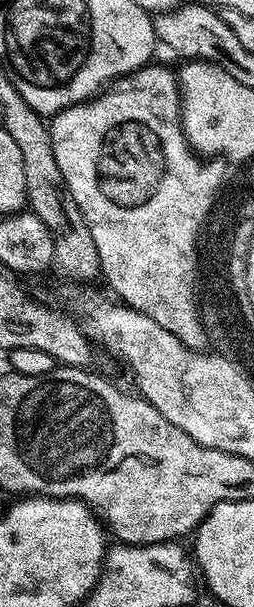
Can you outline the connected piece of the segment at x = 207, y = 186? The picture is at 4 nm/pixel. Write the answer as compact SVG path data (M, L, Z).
M149 64L132 74L126 74L99 96L51 115L50 129L54 160L58 160L58 168L66 180L66 188L70 192L70 196L74 196L74 204L78 204L78 208L90 228L90 236L94 236L94 248L98 248L98 256L100 257L100 273L103 281L108 281L109 288L107 287L107 289L123 305L150 316L150 320L154 320L154 324L162 324L162 328L166 328L166 332L174 335L186 349L204 352L208 350L204 344L204 334L200 334L200 326L196 326L196 318L192 318L192 298L188 298L188 281L192 278L192 234L198 233L196 222L200 222L200 214L204 214L204 210L208 210L208 198L212 198L212 186L216 186L216 178L220 178L220 166L200 166L200 162L195 162L192 159L192 154L188 154L188 150L184 150L184 142L188 137L184 134L180 83L173 71L171 74L166 67L156 65Z

